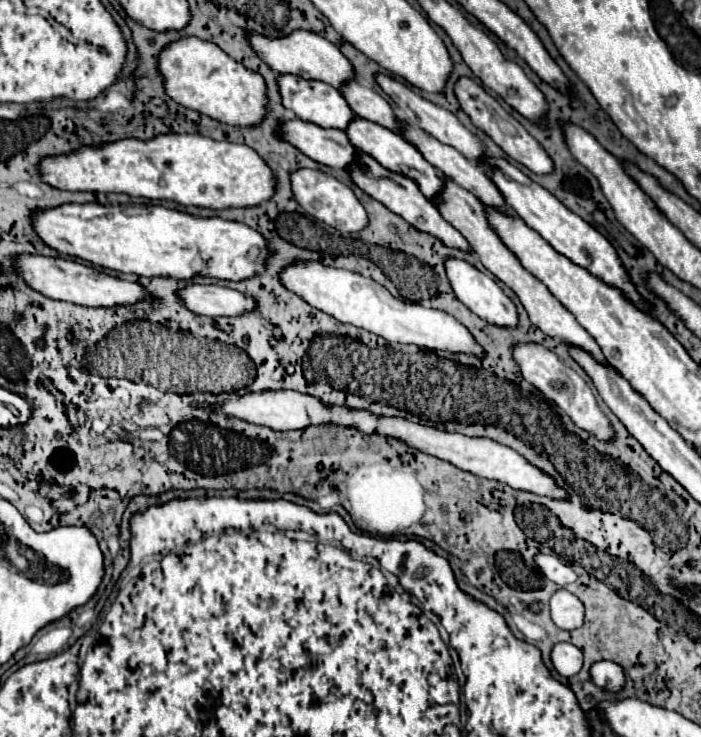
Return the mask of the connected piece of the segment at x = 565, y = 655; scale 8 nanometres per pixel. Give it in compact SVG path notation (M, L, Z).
M559 642L551 652L551 660L553 660L555 670L561 676L575 676L581 670L583 654L577 646L567 644L567 642Z

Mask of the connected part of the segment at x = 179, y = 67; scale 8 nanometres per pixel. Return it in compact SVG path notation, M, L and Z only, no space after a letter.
M195 36L169 42L157 56L157 68L163 76L167 96L185 108L197 110L229 126L253 126L263 118L267 108L263 76L245 70L239 62L233 62L233 58L213 42Z

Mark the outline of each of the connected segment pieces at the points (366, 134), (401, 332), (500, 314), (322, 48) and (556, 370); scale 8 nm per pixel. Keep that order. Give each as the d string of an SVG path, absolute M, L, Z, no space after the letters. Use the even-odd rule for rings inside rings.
M355 116L355 118L349 122L349 126L345 128L345 134L347 134L349 142L351 142L355 148L359 148L359 150L363 150L365 154L373 156L373 158L375 158L381 166L385 166L387 170L393 170L393 172L399 172L399 174L411 178L411 180L419 186L419 190L423 192L423 196L433 198L435 194L441 192L441 186L445 184L445 178L439 176L437 170L421 156L421 152L419 152L415 146L411 146L409 142L405 142L397 132L393 132L393 130L389 130L389 128L383 128L383 126L375 124L375 122L369 122L369 120L363 120L363 118L357 118L357 116Z
M297 260L297 262L287 264L279 272L279 280L287 290L291 290L293 294L309 302L313 308L319 308L331 314L339 322L347 322L363 330L369 330L373 334L379 334L387 338L389 342L415 344L427 350L449 350L453 354L465 352L465 354L483 356L481 346L473 342L473 336L469 334L469 330L461 326L453 316L441 310L425 308L421 304L403 302L399 298L393 298L381 284L357 272L325 266L317 260Z
M447 258L445 260L445 272L447 272L449 284L451 284L455 296L471 312L475 312L479 318L485 318L487 322L493 322L495 326L515 326L517 324L515 304L505 296L505 292L497 286L497 282L493 278L489 278L487 274L479 272L477 268L473 268L471 264L467 264L465 260L459 260L459 258Z
M293 30L287 36L281 38L269 38L257 32L247 32L247 42L253 48L253 52L275 72L281 74L297 74L305 80L321 80L331 84L333 88L339 88L345 80L353 78L353 66L351 62L339 52L335 44L321 38L319 34L307 32L307 30Z
M537 342L513 344L513 360L519 364L519 370L521 370L523 378L527 382L531 382L537 390L541 390L557 406L561 406L561 410L565 410L579 428L591 432L599 440L613 438L613 428L611 428L607 416L599 410L591 388L585 384L585 380L577 372L573 372L569 366L565 366L557 358L555 352L551 352L549 348L545 348L543 344L537 344Z

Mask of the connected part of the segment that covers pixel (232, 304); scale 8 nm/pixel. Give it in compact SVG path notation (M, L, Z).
M189 284L177 290L177 298L187 310L203 316L237 316L253 310L253 302L249 302L245 294L237 294L237 290L223 286Z

